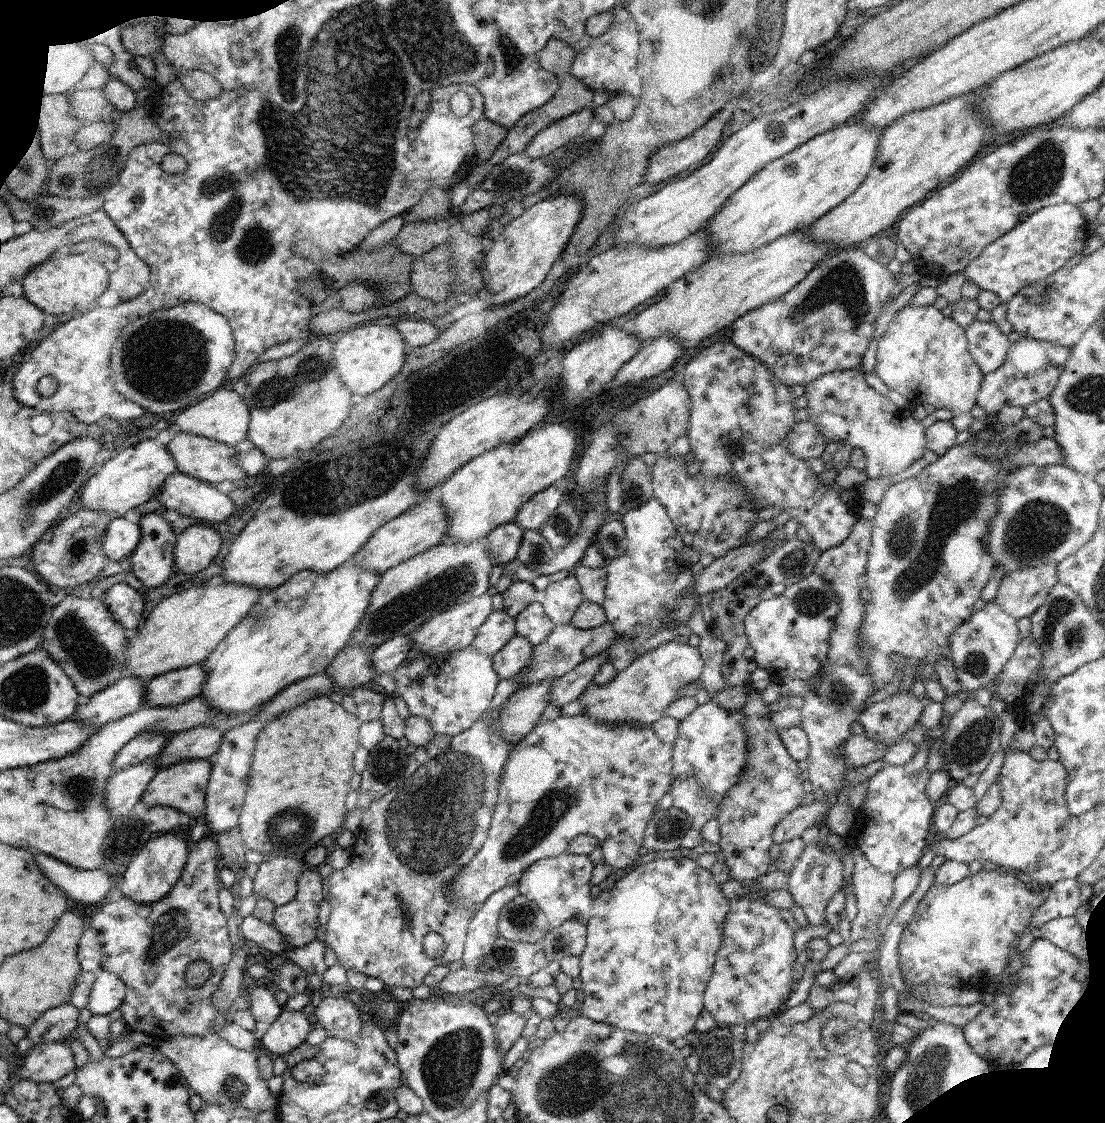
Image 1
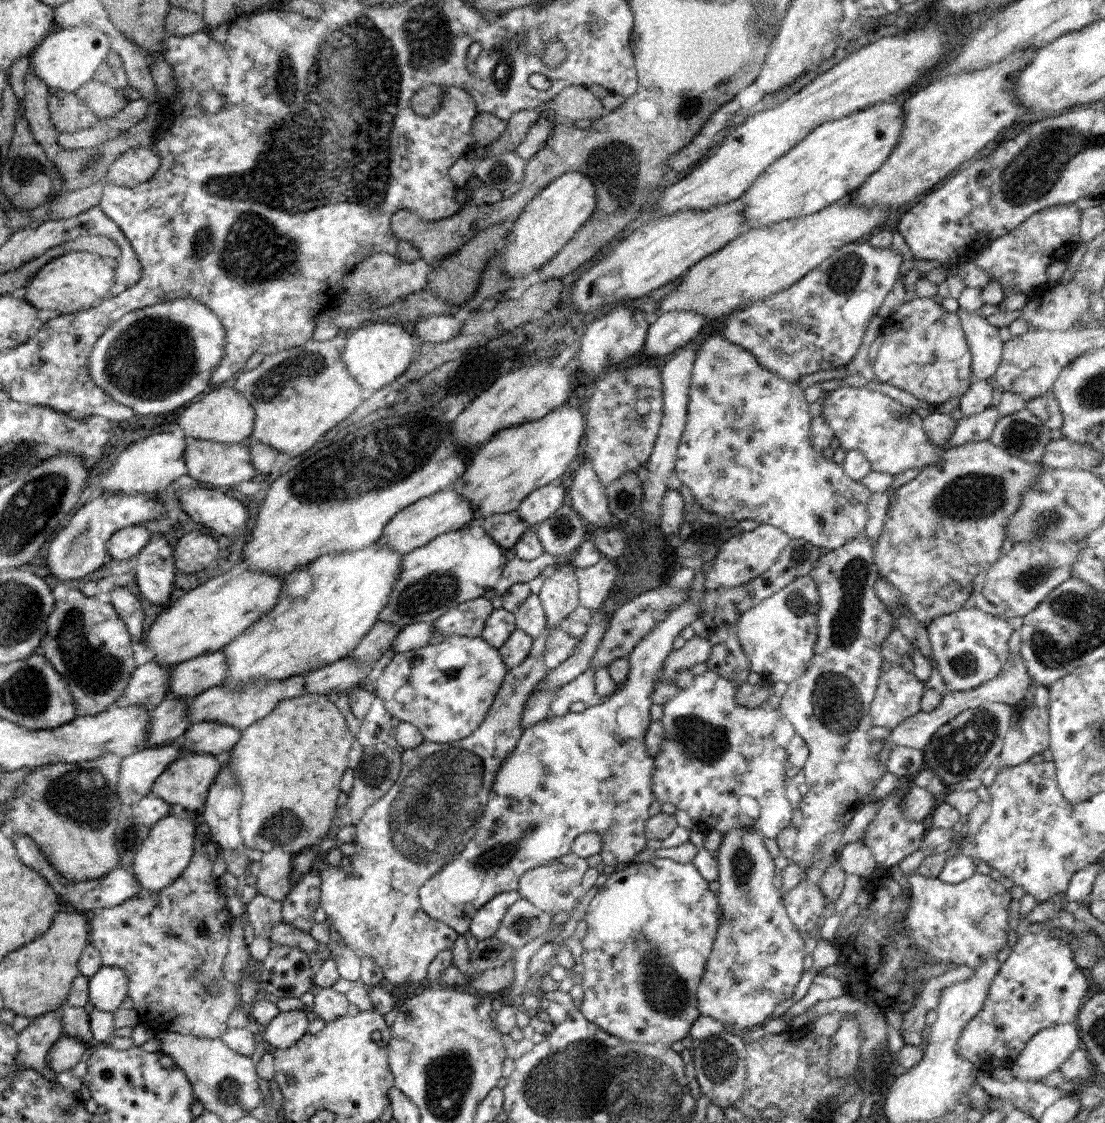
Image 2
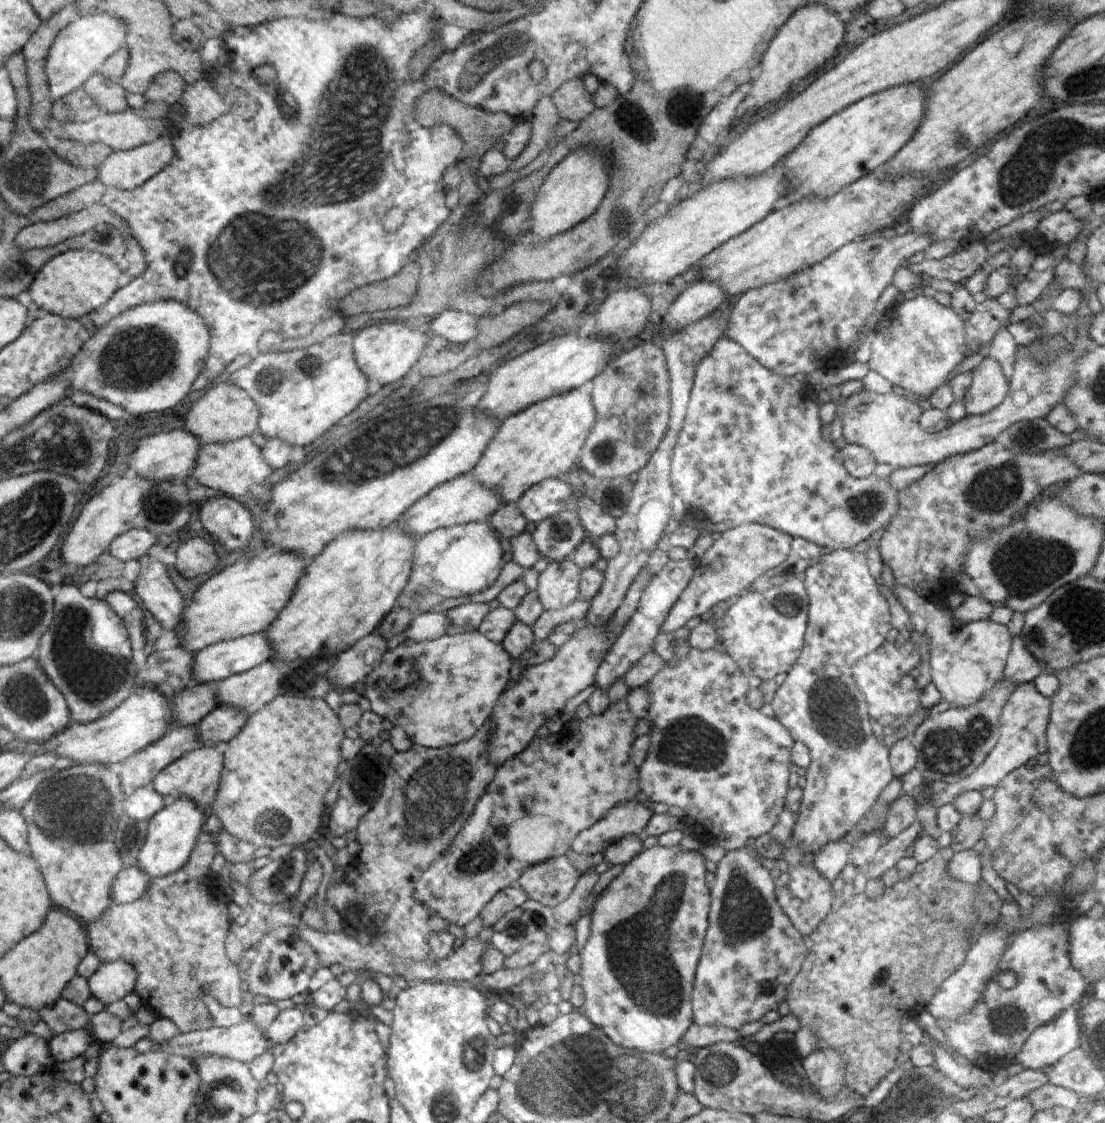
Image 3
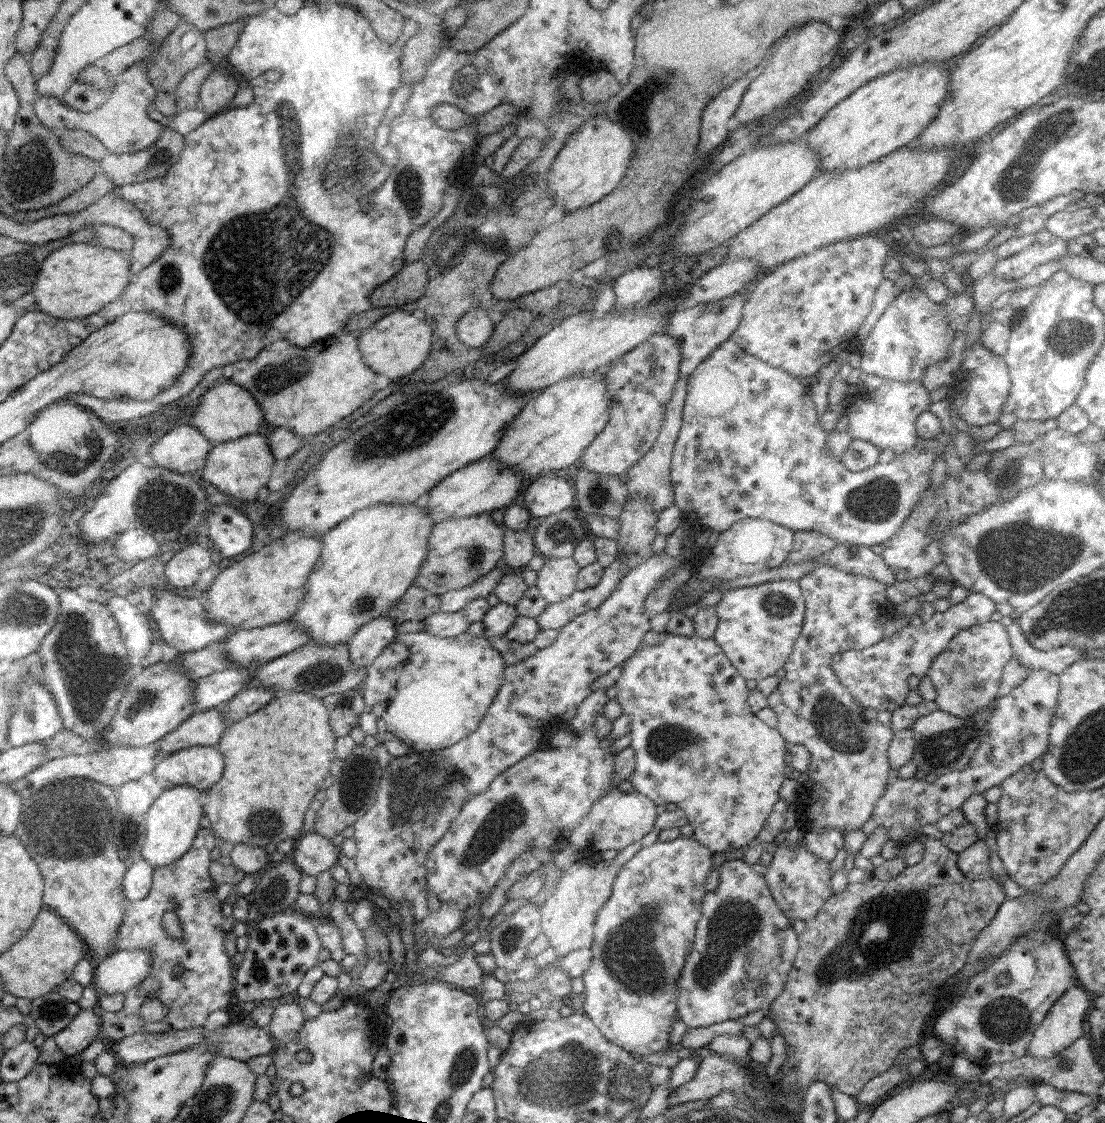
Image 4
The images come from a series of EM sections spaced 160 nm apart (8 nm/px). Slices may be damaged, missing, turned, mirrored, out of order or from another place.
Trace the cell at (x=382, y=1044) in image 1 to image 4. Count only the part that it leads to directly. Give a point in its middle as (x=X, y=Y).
(x=343, y=1044)

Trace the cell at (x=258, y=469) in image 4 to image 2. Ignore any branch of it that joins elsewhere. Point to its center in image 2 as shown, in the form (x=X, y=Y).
(x=218, y=466)

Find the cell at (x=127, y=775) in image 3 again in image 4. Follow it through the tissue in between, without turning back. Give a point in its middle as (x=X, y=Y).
(x=203, y=729)

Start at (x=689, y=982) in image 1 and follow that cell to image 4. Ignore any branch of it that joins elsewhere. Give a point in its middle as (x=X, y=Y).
(x=642, y=941)

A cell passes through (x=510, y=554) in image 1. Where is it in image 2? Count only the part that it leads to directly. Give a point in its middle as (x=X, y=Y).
(x=506, y=529)

